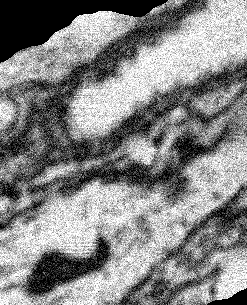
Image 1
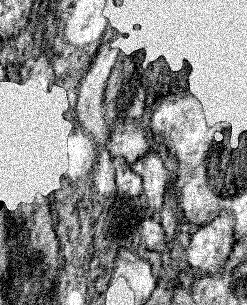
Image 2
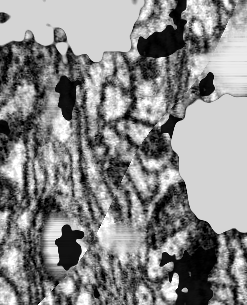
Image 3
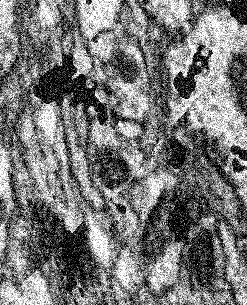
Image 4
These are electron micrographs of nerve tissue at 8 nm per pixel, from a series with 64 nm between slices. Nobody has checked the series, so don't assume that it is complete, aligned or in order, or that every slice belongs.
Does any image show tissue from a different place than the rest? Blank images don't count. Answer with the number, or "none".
1

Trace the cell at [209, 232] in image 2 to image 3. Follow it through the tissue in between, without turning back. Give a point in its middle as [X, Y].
[195, 2]

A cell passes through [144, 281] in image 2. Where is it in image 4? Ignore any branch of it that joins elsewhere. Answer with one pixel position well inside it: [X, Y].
[97, 0]

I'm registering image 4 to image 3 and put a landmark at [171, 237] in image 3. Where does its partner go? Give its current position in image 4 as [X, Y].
[169, 243]

